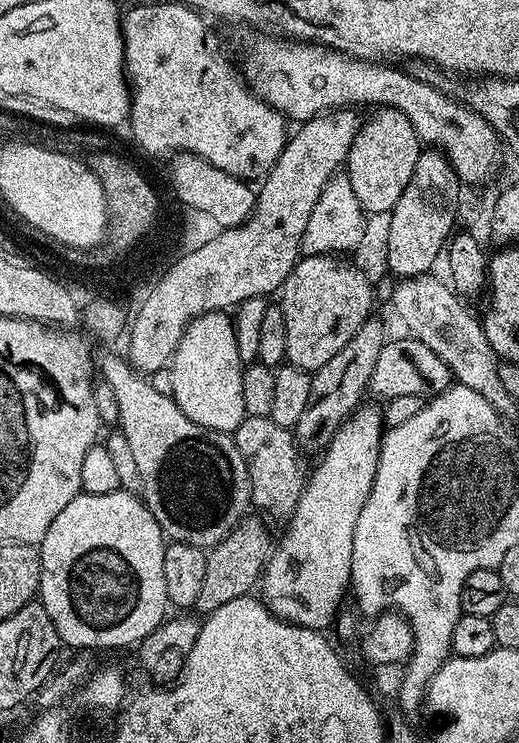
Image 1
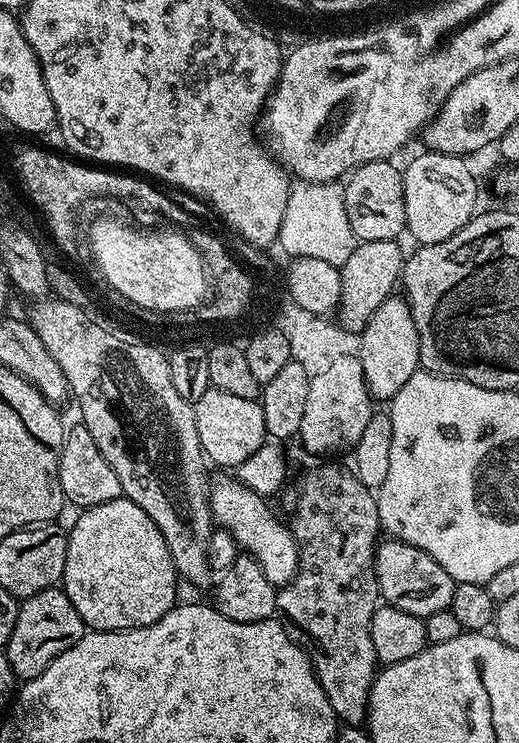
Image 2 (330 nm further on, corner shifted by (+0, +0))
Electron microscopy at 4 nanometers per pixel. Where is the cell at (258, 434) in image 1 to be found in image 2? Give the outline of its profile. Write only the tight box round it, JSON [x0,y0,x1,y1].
[276,464,381,726]

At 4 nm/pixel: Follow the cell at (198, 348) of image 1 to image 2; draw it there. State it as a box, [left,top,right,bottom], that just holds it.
[194,386,268,470]

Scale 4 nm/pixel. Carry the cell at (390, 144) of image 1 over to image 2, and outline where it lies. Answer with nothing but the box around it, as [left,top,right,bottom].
[343,159,406,241]

